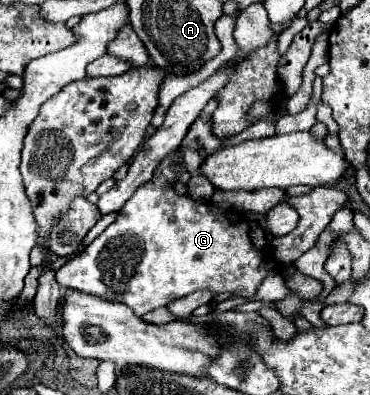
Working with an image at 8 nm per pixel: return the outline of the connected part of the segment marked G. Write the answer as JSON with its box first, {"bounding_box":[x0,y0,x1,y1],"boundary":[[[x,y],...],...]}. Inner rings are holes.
{"bounding_box":[56,152,300,316],"boundary":[[[172,152],[158,170],[152,180],[142,184],[132,198],[118,212],[116,222],[112,222],[84,252],[72,262],[64,264],[56,272],[56,280],[60,286],[76,288],[80,292],[88,292],[90,296],[104,296],[104,300],[120,300],[120,304],[128,304],[136,316],[144,316],[146,312],[166,306],[172,300],[178,300],[196,290],[210,290],[212,294],[228,292],[234,298],[254,298],[262,280],[270,274],[278,274],[288,280],[290,274],[300,272],[294,264],[282,266],[270,254],[266,256],[262,250],[254,248],[254,240],[250,238],[250,224],[244,224],[244,216],[236,216],[234,212],[224,212],[220,208],[206,206],[204,202],[196,202],[188,196],[178,196],[172,190],[172,182],[176,180],[176,172],[170,168],[174,162],[182,162],[180,152]],[[264,262],[274,262],[274,268],[264,268]]]}

